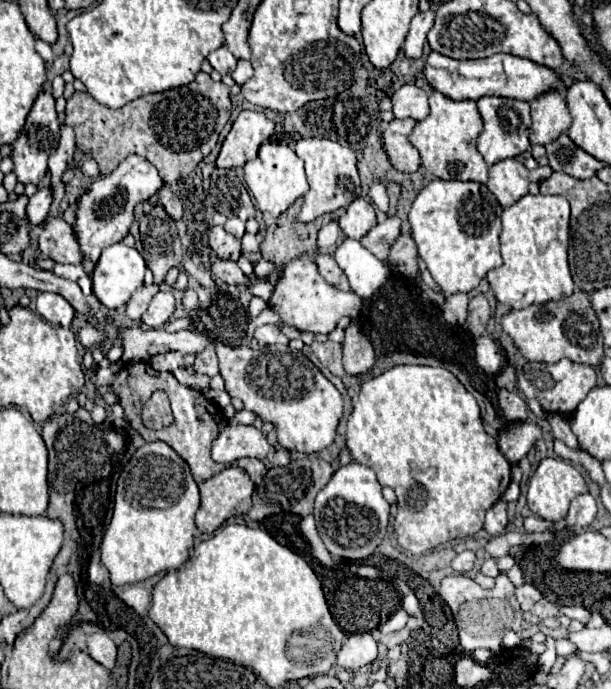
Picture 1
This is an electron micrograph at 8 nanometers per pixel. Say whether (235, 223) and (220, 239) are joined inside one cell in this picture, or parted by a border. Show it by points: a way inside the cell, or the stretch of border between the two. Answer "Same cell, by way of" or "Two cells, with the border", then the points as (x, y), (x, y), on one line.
Two cells, with the border (223, 226), (226, 232), (232, 233), (233, 235)

